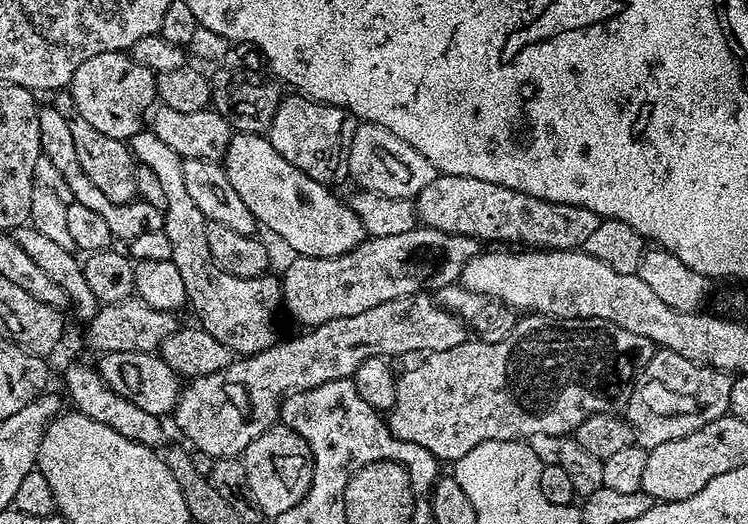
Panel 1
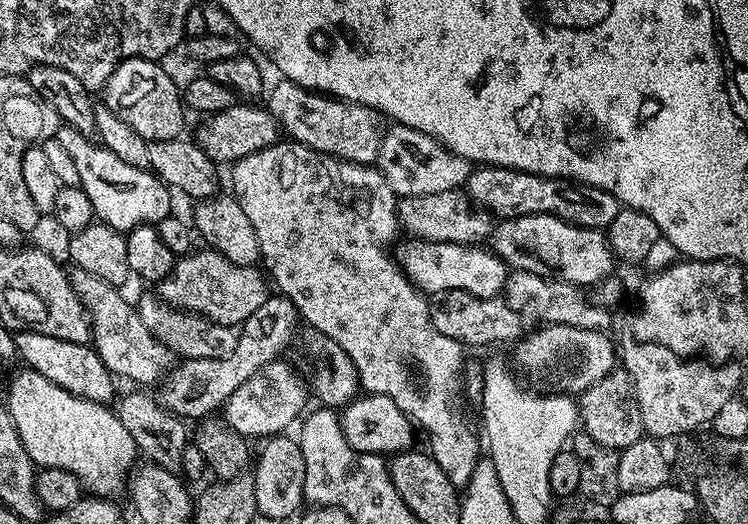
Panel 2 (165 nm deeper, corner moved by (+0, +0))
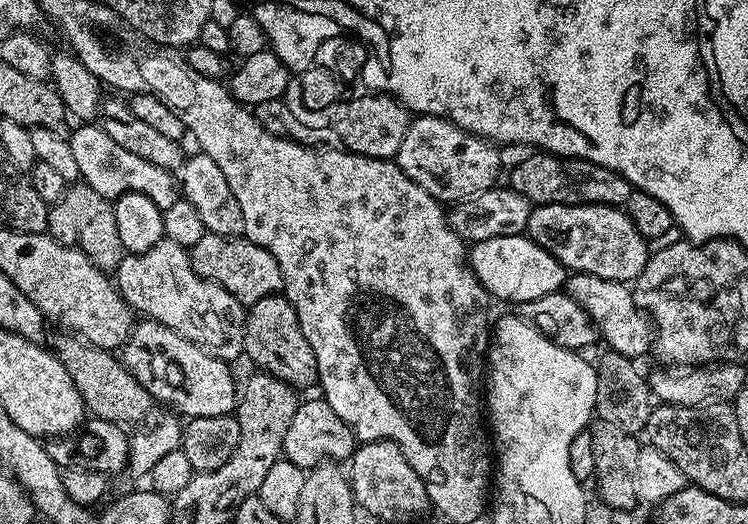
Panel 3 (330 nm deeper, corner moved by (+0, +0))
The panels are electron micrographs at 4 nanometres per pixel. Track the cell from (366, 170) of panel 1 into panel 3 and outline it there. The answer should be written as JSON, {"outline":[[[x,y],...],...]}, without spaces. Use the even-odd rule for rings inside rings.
{"outline":[[[421,116],[413,119],[394,157],[396,165],[426,194],[441,202],[467,200],[488,188],[497,187],[500,176],[501,149],[482,136],[459,128],[445,116]]]}

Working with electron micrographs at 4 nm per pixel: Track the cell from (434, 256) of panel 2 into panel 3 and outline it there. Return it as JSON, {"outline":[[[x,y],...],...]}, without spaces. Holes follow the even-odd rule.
{"outline":[[[500,235],[475,241],[468,252],[475,276],[493,299],[521,304],[536,301],[546,294],[561,291],[567,283],[568,270],[549,251],[538,246],[527,235]]]}

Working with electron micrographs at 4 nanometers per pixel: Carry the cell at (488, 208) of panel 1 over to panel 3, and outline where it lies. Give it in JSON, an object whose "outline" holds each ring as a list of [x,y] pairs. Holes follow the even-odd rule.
{"outline":[[[533,151],[532,156],[520,160],[512,168],[512,180],[510,187],[518,194],[522,194],[533,204],[601,204],[602,206],[614,206],[624,208],[628,203],[630,194],[634,191],[630,182],[622,174],[610,170],[606,166],[598,166],[598,162],[579,160],[573,156],[553,156],[551,152]]]}

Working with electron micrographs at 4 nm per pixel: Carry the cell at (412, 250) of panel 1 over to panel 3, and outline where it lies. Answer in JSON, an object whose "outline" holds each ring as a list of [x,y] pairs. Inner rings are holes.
{"outline":[[[538,204],[530,214],[527,237],[532,239],[538,246],[549,251],[550,254],[564,264],[566,269],[572,272],[585,272],[594,274],[598,278],[607,280],[622,280],[635,282],[638,274],[646,266],[650,255],[649,241],[634,226],[624,208],[614,206],[602,206],[601,204]]]}

